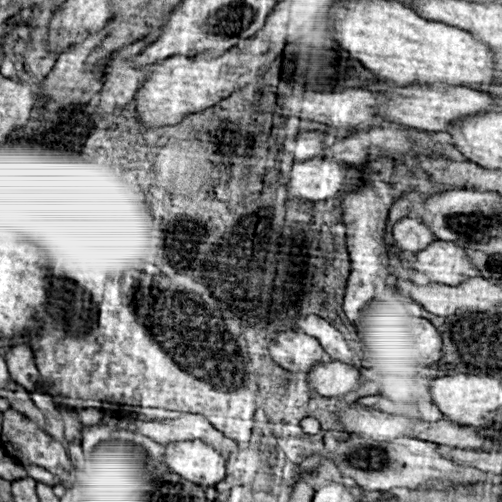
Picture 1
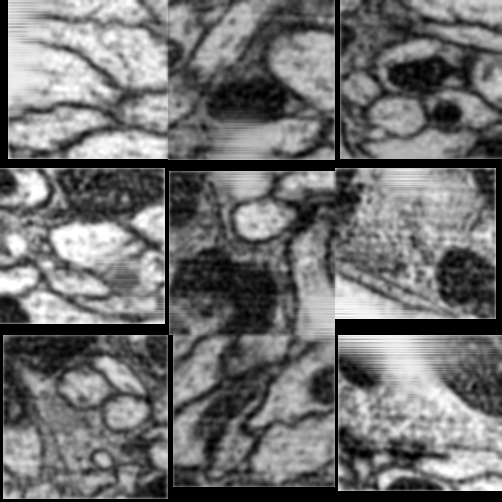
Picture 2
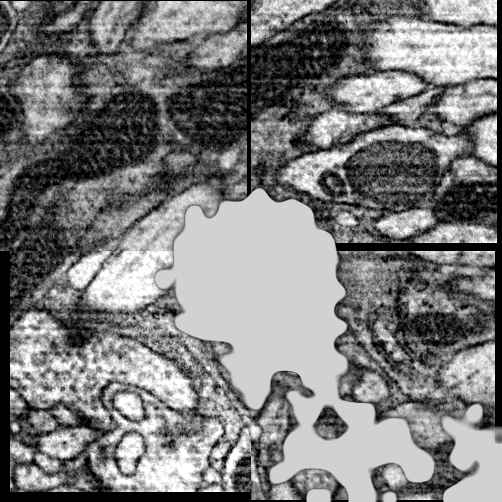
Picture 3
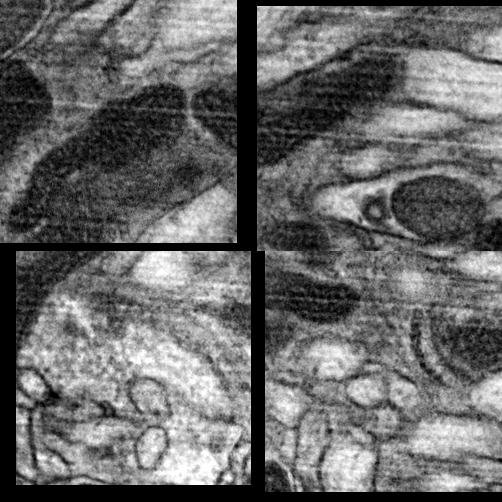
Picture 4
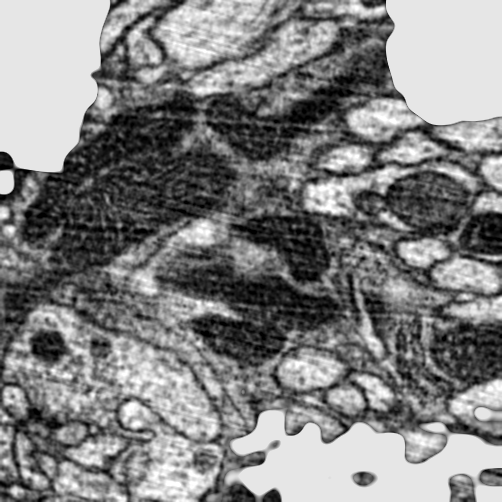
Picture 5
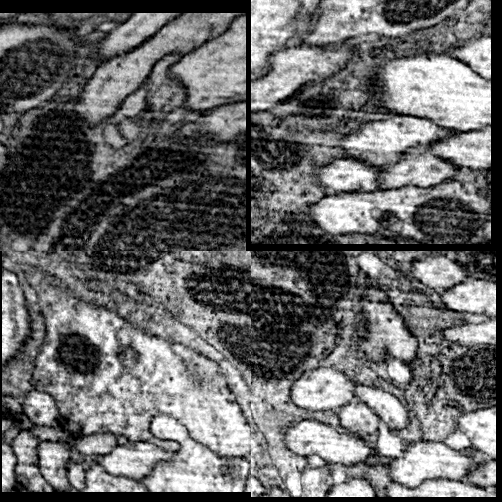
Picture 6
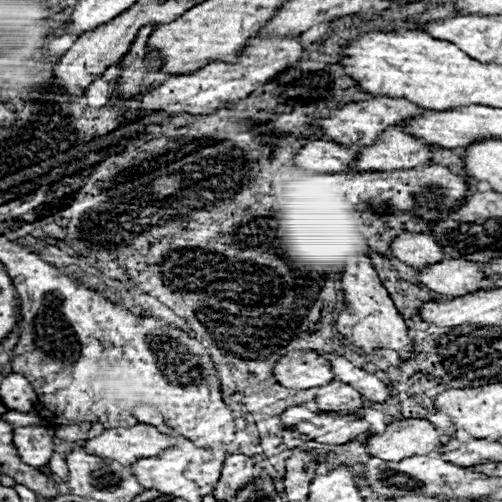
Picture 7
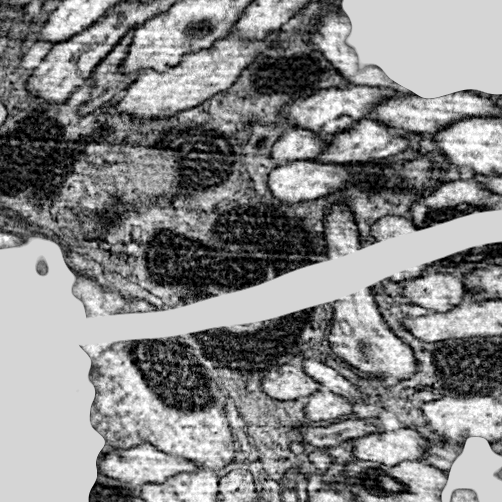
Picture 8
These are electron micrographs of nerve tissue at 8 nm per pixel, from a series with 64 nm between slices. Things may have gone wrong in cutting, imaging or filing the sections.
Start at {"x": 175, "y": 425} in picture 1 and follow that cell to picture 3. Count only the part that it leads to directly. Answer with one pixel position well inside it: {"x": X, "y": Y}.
{"x": 66, "y": 444}

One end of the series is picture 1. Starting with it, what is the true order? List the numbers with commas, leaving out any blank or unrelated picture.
1, 2, 8, 7, 6, 5, 4, 3

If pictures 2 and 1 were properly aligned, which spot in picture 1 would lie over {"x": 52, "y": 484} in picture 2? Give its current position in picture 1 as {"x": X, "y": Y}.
{"x": 259, "y": 445}

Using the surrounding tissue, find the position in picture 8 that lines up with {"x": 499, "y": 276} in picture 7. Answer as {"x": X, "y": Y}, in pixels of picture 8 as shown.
{"x": 493, "y": 289}

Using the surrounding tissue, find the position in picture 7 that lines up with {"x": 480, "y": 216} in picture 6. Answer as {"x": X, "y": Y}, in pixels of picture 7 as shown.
{"x": 471, "y": 197}

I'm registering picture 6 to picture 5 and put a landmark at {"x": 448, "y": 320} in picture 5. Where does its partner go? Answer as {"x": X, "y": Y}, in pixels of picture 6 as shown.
{"x": 470, "y": 342}

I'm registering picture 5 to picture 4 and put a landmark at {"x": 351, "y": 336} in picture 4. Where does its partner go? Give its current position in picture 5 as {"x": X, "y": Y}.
{"x": 338, "y": 346}

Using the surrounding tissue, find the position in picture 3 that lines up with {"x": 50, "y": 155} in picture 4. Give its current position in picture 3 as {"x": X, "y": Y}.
{"x": 24, "y": 169}

